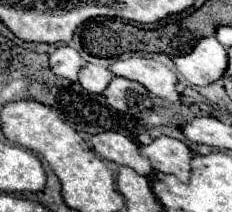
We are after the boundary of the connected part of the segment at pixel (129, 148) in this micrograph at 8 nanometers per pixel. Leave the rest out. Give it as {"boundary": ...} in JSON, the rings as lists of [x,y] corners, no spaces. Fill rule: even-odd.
{"boundary":[[[116,131],[98,133],[92,137],[92,147],[96,149],[96,153],[100,157],[116,161],[120,165],[128,165],[140,175],[152,173],[152,165],[150,165],[148,157],[140,155],[138,145],[122,133],[116,133]]]}

